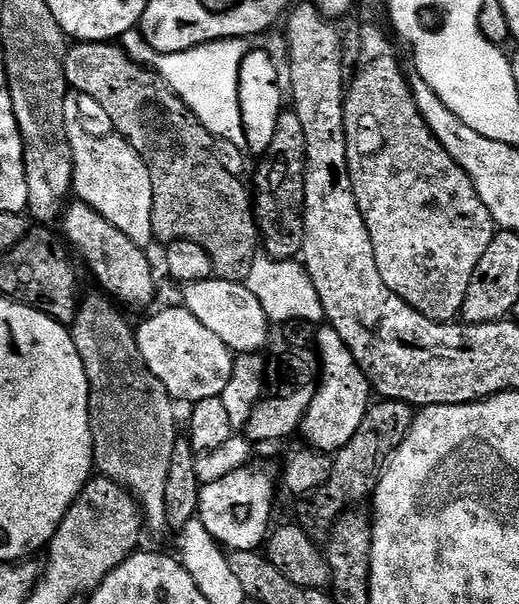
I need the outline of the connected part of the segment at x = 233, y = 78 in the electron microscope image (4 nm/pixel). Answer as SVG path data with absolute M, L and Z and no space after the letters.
M135 29L125 32L118 40L118 44L128 53L130 60L149 66L160 74L162 80L166 80L166 84L170 84L170 88L176 95L192 109L198 121L212 133L213 139L238 144L242 148L246 147L246 132L243 131L242 111L239 108L239 69L242 68L243 58L250 49L249 39L222 38L218 42L207 42L201 46L195 46L186 52L157 54L154 48L150 48L150 44L144 39L139 29Z

